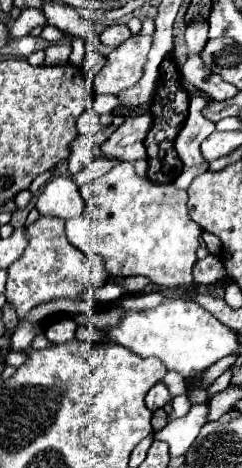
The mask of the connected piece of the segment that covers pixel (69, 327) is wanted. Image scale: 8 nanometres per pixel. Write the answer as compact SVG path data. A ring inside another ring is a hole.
M59 318L47 326L45 336L51 344L63 344L75 340L75 330L77 330L77 322L73 322L71 318Z

